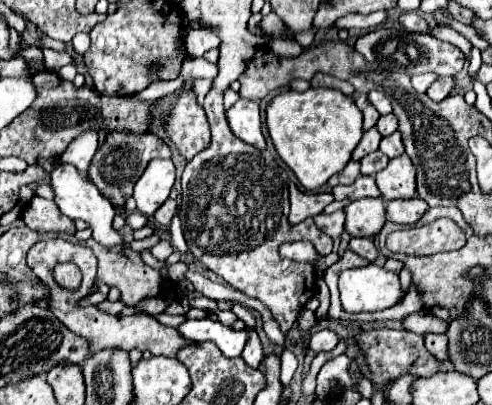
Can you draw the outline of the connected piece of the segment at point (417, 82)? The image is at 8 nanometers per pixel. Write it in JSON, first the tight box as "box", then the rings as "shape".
{"box":[412,73,436,93],"shape":[[[424,73],[424,75],[418,75],[418,77],[412,77],[412,87],[418,93],[426,93],[430,83],[434,83],[434,81],[436,81],[434,73]]]}

